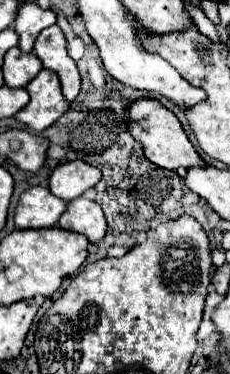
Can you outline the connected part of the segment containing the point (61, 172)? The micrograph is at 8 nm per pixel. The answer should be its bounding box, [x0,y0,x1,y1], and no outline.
[50,160,100,202]

